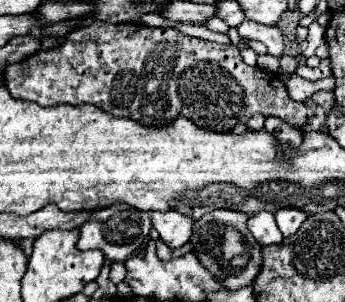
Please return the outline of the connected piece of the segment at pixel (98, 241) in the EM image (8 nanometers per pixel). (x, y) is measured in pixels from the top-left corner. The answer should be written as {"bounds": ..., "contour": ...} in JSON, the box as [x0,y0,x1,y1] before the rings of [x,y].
{"bounds":[78,208,150,262],"contour":[[[100,208],[94,212],[92,220],[88,220],[86,224],[80,226],[80,238],[78,238],[78,248],[80,250],[90,250],[90,248],[98,248],[104,252],[106,258],[114,260],[114,262],[124,262],[128,256],[136,254],[138,248],[142,246],[142,242],[146,240],[150,230],[150,214],[148,212],[140,212],[136,208]]]}

